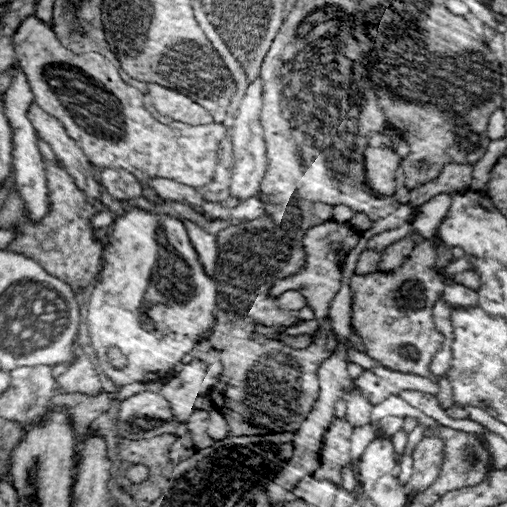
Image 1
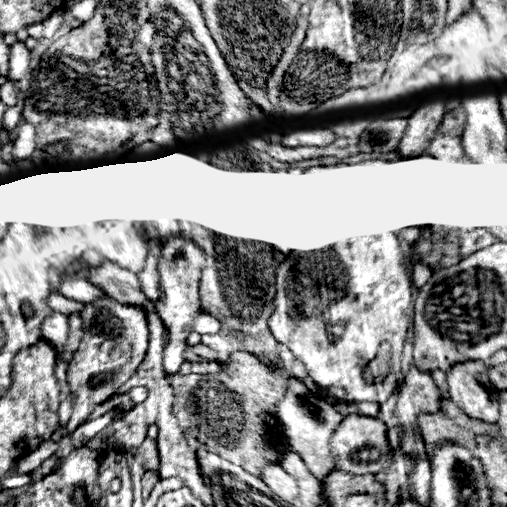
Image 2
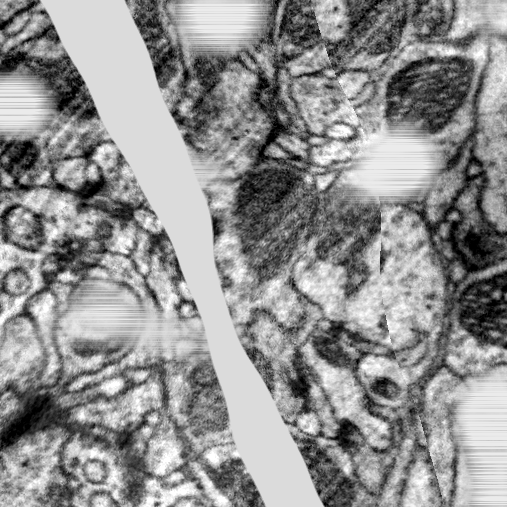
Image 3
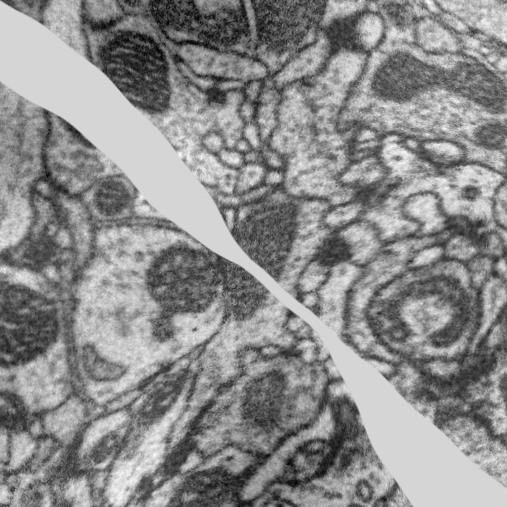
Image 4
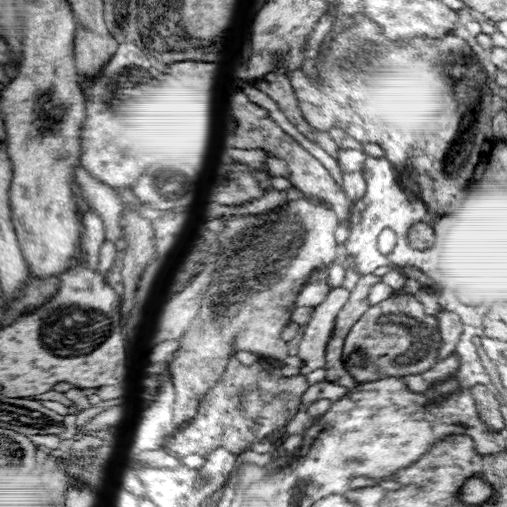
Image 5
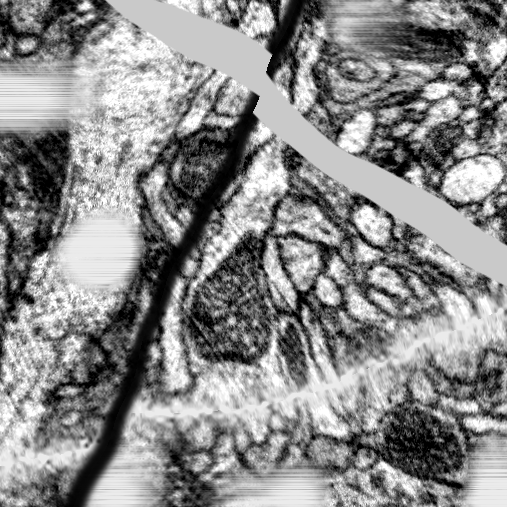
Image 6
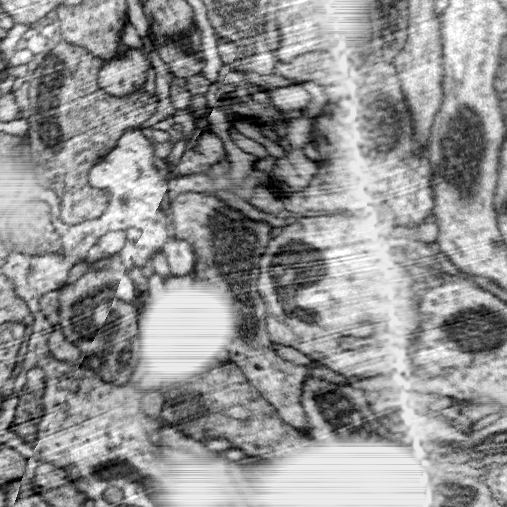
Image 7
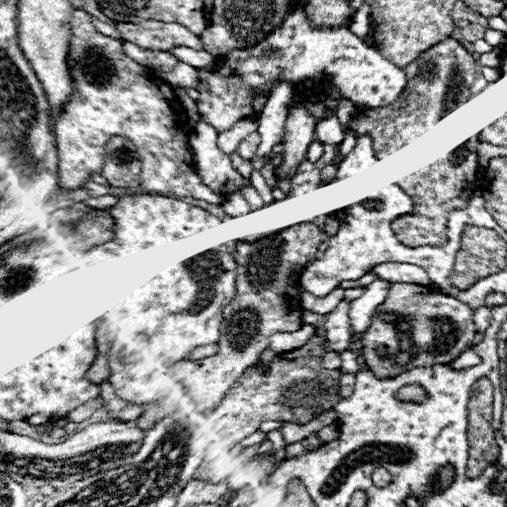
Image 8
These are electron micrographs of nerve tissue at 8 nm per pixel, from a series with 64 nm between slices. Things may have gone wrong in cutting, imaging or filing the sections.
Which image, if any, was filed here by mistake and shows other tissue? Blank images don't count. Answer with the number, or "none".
6

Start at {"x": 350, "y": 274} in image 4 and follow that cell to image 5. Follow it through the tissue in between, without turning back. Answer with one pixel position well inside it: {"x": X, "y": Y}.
{"x": 319, "y": 330}

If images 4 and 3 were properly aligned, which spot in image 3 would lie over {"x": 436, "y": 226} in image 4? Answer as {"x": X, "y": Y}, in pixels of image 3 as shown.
{"x": 98, "y": 250}

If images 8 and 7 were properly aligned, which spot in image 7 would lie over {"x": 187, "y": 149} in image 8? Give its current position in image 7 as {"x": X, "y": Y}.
{"x": 322, "y": 166}

